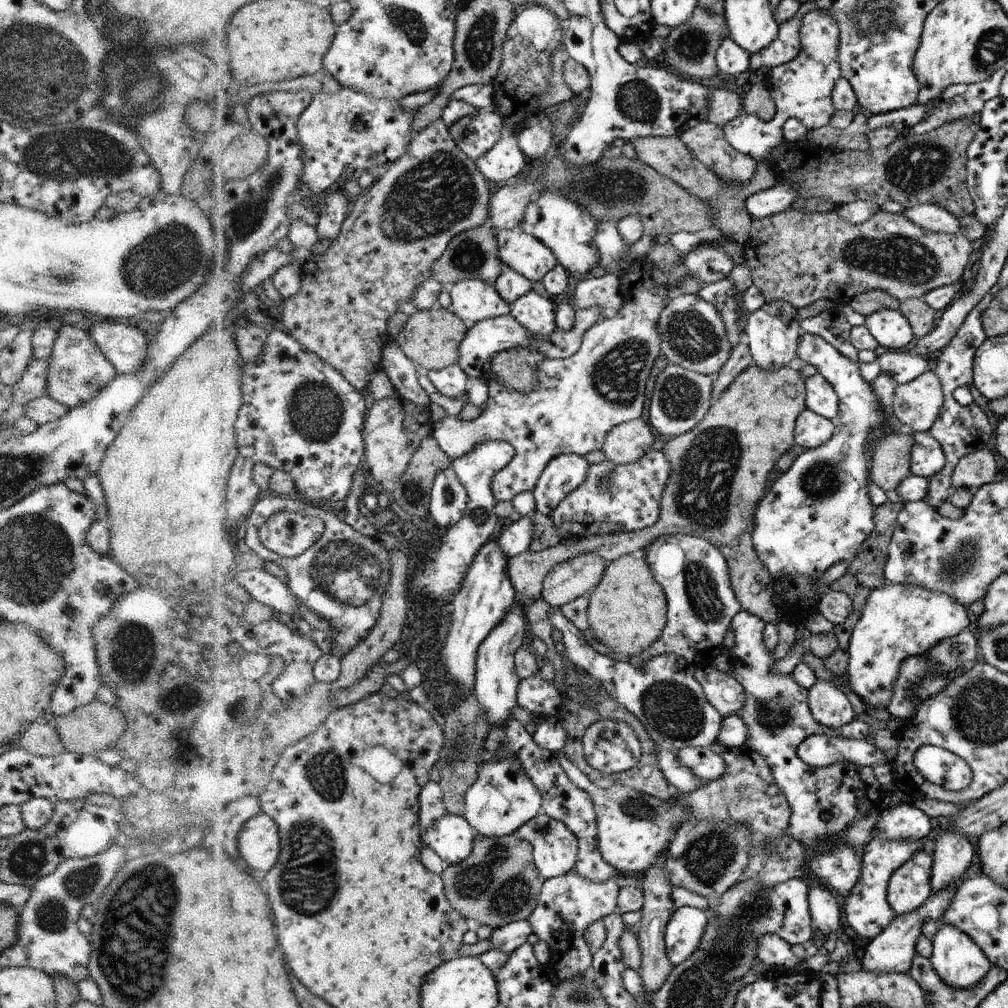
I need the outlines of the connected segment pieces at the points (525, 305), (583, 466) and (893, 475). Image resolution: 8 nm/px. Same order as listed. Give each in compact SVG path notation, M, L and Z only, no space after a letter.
M528 291L519 298L510 308L510 316L518 320L530 334L538 338L550 338L554 334L554 306L544 295Z
M574 453L550 460L532 491L536 510L551 517L560 502L587 480L588 468L590 465L584 457Z
M892 432L878 440L871 458L870 474L874 484L884 492L894 490L910 475L910 448L914 434Z

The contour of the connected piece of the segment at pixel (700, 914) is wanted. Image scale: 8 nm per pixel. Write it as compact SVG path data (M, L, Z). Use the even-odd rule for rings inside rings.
M685 906L672 912L665 930L665 949L674 967L698 950L708 923L708 913L703 909Z

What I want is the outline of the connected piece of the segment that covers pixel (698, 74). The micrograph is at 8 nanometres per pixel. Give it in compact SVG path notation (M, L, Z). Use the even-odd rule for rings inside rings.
M694 8L693 15L688 22L674 28L666 39L662 40L664 45L664 60L668 66L676 68L685 78L702 82L706 78L718 72L716 64L716 52L724 38L730 37L724 13L714 14L708 8Z

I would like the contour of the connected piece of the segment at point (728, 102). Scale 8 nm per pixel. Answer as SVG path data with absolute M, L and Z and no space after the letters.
M710 88L708 102L710 102L710 112L707 122L714 126L723 127L740 115L740 98L729 88Z

